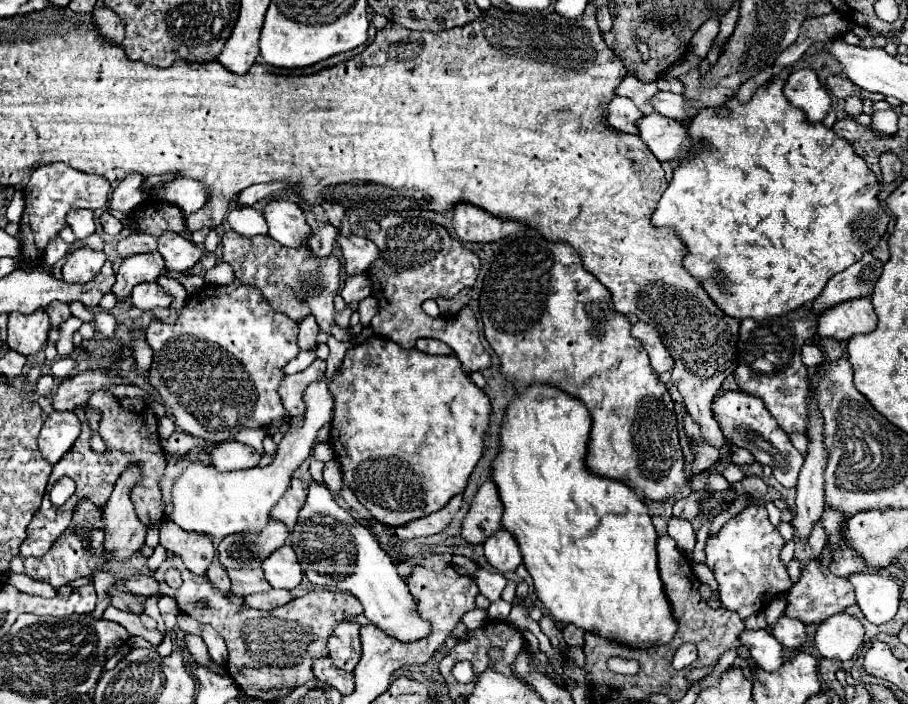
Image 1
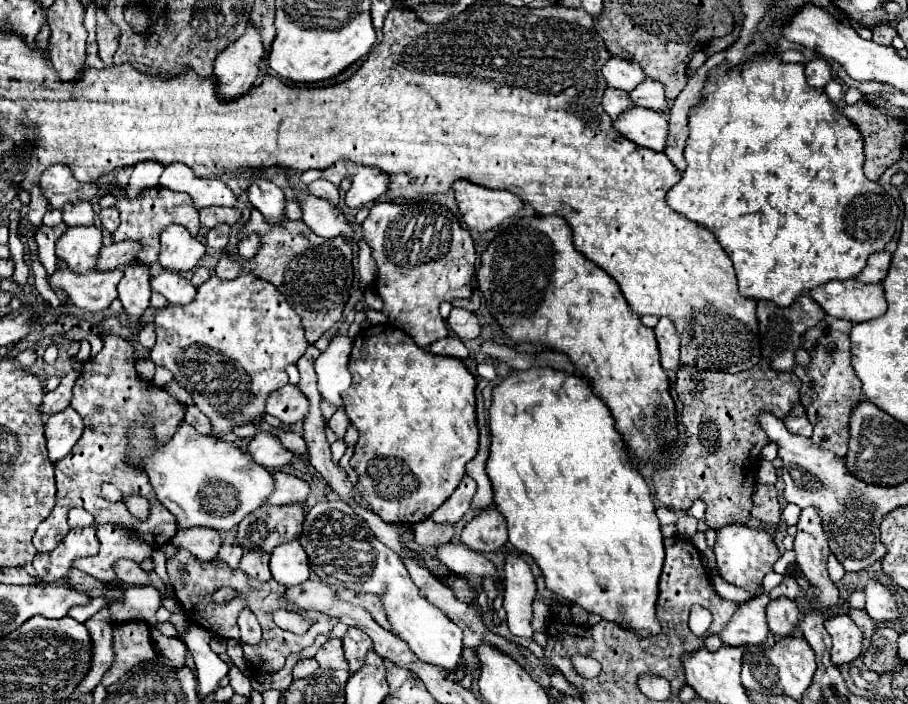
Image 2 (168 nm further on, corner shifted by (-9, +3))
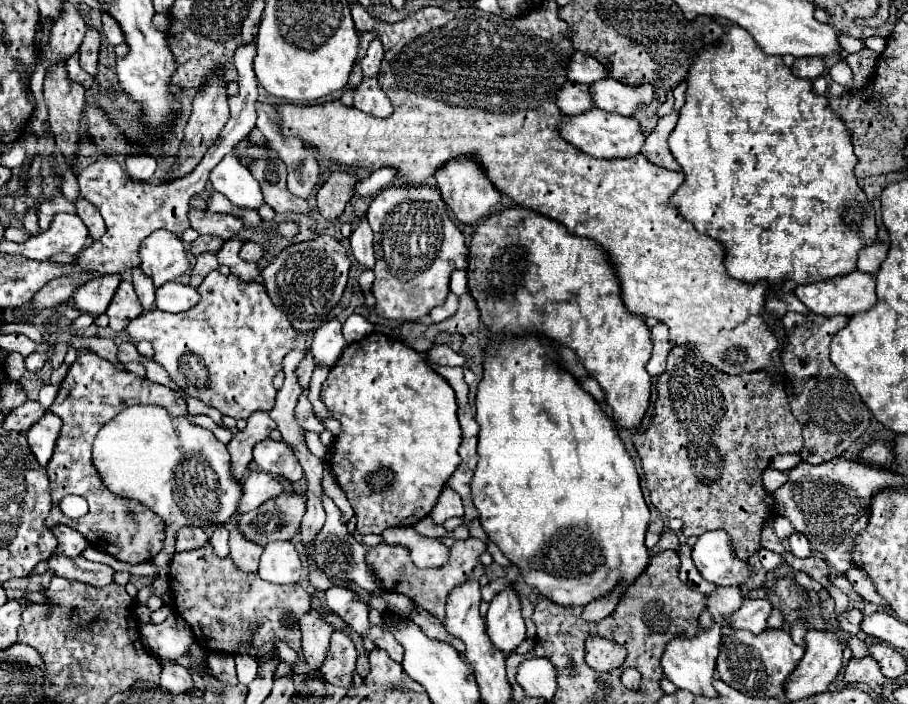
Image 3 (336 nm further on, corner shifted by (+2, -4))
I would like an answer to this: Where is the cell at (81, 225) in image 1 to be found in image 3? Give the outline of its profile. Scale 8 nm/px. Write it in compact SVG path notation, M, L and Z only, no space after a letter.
M57 191L51 197L43 197L41 199L41 203L37 207L39 229L45 231L57 213L75 213L75 205L71 201L67 201L61 191Z

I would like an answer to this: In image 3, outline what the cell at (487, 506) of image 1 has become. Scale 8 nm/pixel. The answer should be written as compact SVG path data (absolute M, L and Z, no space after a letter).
M467 539L467 541L455 541L449 547L449 563L441 569L417 569L411 561L411 555L407 551L407 547L403 545L387 545L387 543L379 543L377 547L367 551L367 565L373 569L375 577L381 581L385 591L391 593L403 593L407 595L415 607L425 609L427 613L431 613L433 617L437 617L439 621L445 619L445 601L449 591L463 583L465 579L469 579L475 563L479 561L479 555L485 551L485 543L479 539Z

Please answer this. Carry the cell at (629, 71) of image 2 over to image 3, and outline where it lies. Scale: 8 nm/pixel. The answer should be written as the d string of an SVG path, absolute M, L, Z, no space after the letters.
M575 51L571 55L571 61L567 65L567 77L571 81L585 83L585 85L591 85L597 79L605 79L607 75L609 75L607 69L597 59L593 59L585 53L579 53L579 51Z

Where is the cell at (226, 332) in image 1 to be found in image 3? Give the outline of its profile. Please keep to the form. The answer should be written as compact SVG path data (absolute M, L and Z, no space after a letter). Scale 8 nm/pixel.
M211 271L211 273L203 279L203 283L199 285L197 291L199 291L199 295L201 295L201 301L199 301L191 311L187 311L187 313L165 313L165 311L159 311L159 309L151 309L151 311L139 315L137 319L133 319L133 321L127 325L127 329L125 329L127 335L129 335L129 339L131 339L131 341L143 341L143 339L151 341L153 347L155 347L155 357L153 357L153 359L167 369L167 373L171 375L171 379L173 379L185 393L189 393L189 395L201 399L203 403L219 409L223 415L229 415L229 417L233 417L233 419L247 419L247 417L253 415L255 411L271 411L273 405L275 405L275 395L277 395L277 389L273 387L273 377L281 371L283 357L295 347L295 335L297 335L297 333L295 333L295 329L291 327L289 319L285 317L285 313L283 313L279 307L273 305L273 301L269 299L269 295L267 295L267 291L265 291L265 287L263 287L261 283L241 283L235 275L221 275L219 271Z

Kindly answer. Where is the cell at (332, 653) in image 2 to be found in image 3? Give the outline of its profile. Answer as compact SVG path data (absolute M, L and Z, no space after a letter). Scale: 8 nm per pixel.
M313 607L305 615L301 615L299 629L301 629L301 635L303 635L303 655L305 655L305 661L311 667L319 669L323 659L325 659L325 653L329 649L331 633L335 629L329 627L329 623L325 623L321 619L321 615L317 615L317 611L313 611Z

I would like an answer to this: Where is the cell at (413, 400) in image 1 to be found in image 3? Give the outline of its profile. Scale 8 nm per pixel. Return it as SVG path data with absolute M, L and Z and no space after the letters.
M371 333L365 339L351 343L345 347L341 359L331 367L329 377L323 383L321 389L321 401L327 407L327 411L341 423L341 431L335 437L333 445L331 445L331 459L329 459L329 469L335 475L337 485L345 491L351 507L355 509L357 515L357 531L361 535L373 533L373 535L381 535L385 529L389 527L411 527L417 521L421 521L423 517L427 517L431 513L431 509L435 507L439 493L443 491L443 485L447 483L447 479L453 475L453 471L459 467L461 457L457 453L457 447L461 443L461 427L457 421L457 403L455 403L455 391L449 387L449 383L445 383L445 379L441 375L437 375L427 363L425 357L421 357L415 349L407 347L405 343L401 343L399 339L393 339L391 335L383 335L383 333Z

